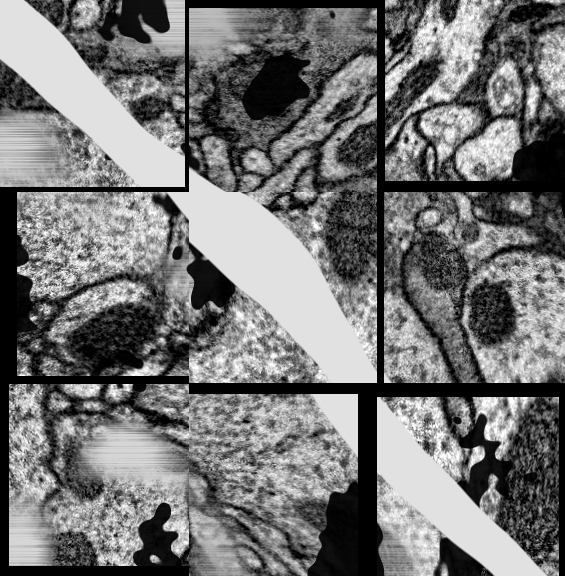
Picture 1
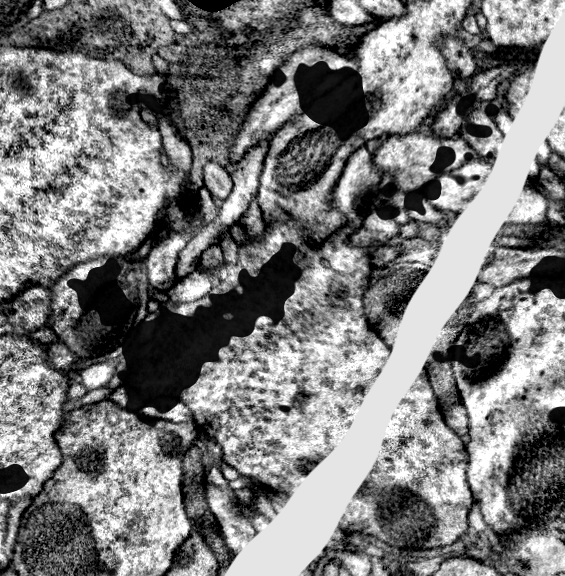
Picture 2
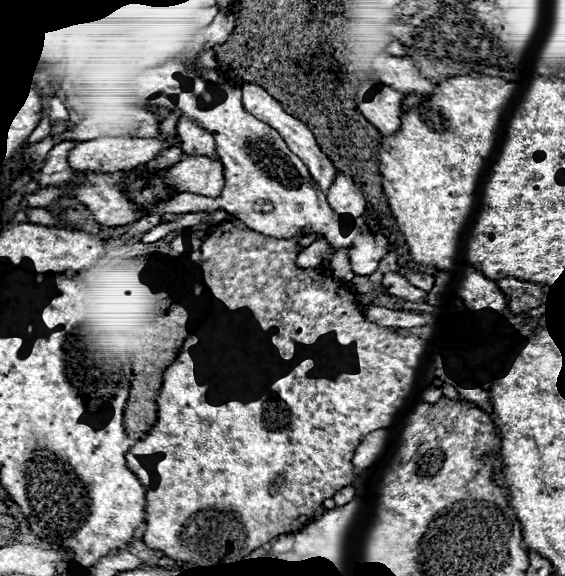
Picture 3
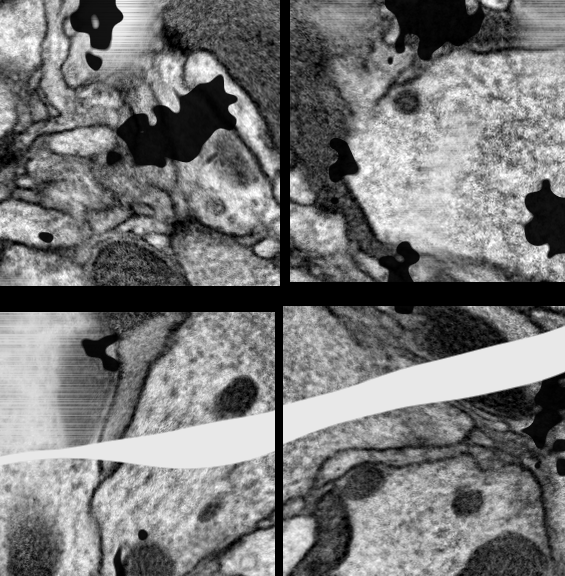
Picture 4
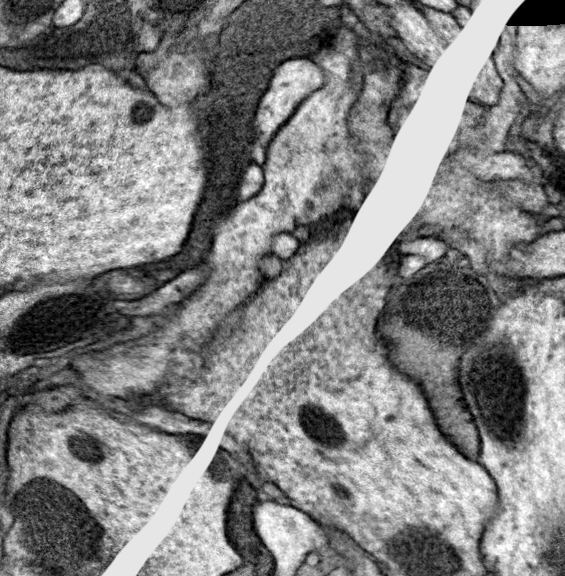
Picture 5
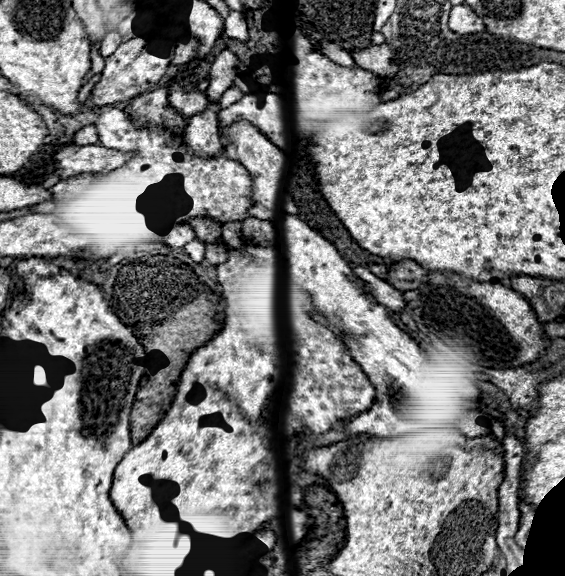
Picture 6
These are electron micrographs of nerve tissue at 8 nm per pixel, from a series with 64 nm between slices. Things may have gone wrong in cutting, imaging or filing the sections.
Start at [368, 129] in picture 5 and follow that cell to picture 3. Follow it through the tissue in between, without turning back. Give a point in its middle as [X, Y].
[200, 175]

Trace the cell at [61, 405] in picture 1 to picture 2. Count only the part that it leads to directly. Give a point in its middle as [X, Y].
[75, 391]

